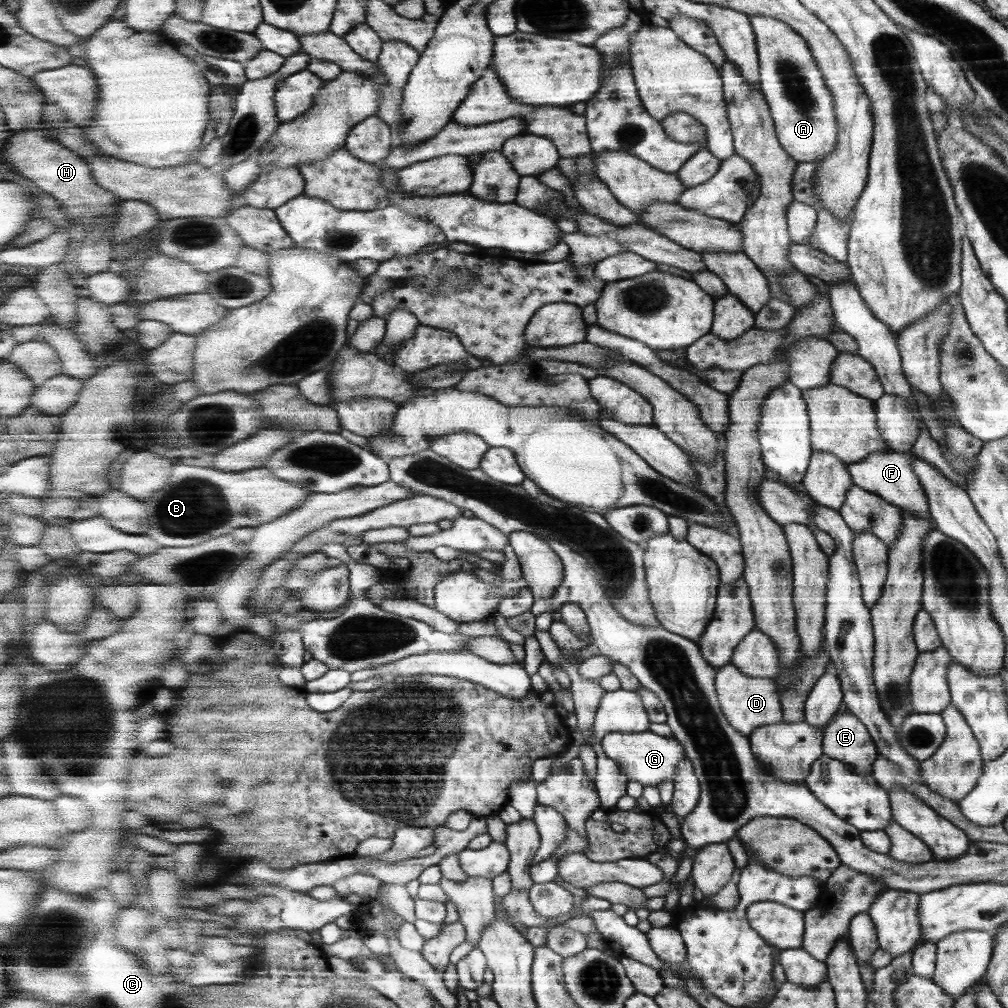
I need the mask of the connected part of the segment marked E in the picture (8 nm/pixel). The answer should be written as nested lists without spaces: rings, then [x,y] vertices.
[[[848,710],[836,713],[823,731],[823,755],[838,759],[858,774],[871,778],[879,752],[857,716]]]

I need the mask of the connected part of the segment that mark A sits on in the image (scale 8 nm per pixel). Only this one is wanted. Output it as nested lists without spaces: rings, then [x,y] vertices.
[[[761,15],[750,16],[754,26],[759,53],[760,86],[759,90],[770,104],[771,117],[782,147],[792,158],[800,162],[818,162],[831,154],[839,142],[839,121],[836,118],[834,99],[827,87],[826,79],[819,69],[807,39],[802,38],[794,29],[777,18]]]

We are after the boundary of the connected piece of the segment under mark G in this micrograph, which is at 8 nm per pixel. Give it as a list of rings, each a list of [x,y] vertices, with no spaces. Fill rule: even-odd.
[[[650,730],[633,733],[609,732],[602,738],[602,749],[606,757],[618,764],[620,772],[628,776],[628,780],[655,787],[664,780],[674,780],[679,774],[680,761],[687,758],[687,750],[679,740],[654,734]]]

